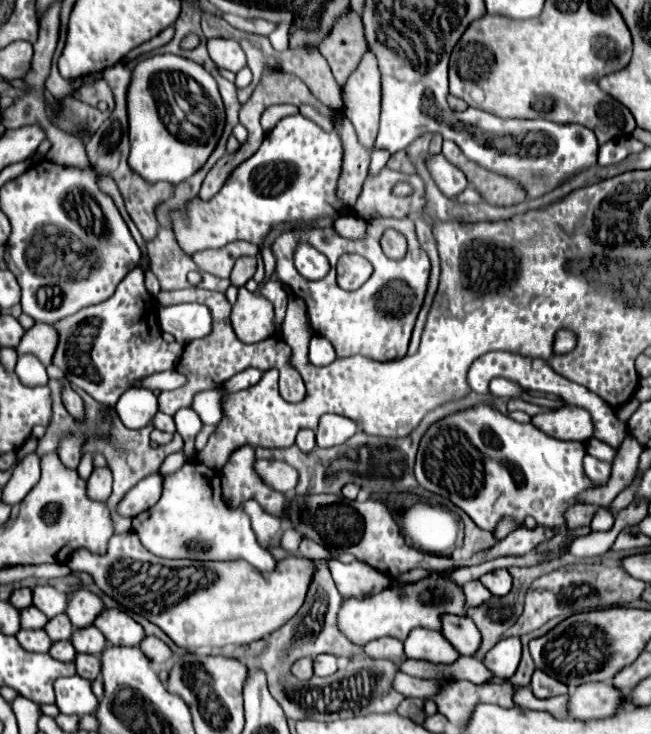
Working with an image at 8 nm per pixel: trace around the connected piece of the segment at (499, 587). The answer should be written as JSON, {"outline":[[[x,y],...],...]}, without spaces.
{"outline":[[[496,569],[480,577],[480,583],[492,593],[492,595],[506,595],[512,589],[512,577],[506,569]]]}

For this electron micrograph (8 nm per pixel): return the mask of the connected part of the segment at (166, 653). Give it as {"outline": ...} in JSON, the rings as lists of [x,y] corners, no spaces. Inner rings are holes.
{"outline":[[[146,635],[146,637],[142,639],[142,643],[140,643],[140,649],[142,649],[144,655],[146,655],[150,661],[154,661],[154,663],[164,663],[164,661],[168,661],[168,659],[172,657],[172,651],[168,649],[168,645],[166,645],[164,641],[160,641],[158,637]]]}

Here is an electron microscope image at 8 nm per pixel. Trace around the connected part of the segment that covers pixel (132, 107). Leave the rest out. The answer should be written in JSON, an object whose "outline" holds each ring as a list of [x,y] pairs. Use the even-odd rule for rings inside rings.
{"outline":[[[164,53],[164,55],[152,55],[152,57],[142,59],[142,61],[136,63],[136,67],[132,69],[132,81],[130,81],[128,93],[126,93],[128,121],[130,121],[130,147],[132,147],[128,163],[138,175],[148,179],[148,183],[156,183],[156,181],[180,183],[182,179],[196,173],[206,163],[212,149],[216,147],[216,139],[212,139],[212,135],[210,135],[208,143],[184,143],[184,141],[176,139],[166,129],[162,119],[158,117],[158,107],[156,107],[154,95],[152,95],[152,77],[158,77],[162,73],[170,75],[170,71],[178,71],[178,73],[188,71],[188,77],[192,77],[196,83],[200,83],[200,87],[204,87],[208,97],[220,99],[214,77],[202,65],[198,65],[190,59],[184,59],[180,55]]]}

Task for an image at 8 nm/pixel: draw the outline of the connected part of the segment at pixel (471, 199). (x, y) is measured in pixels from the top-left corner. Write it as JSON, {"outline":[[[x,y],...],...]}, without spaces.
{"outline":[[[468,185],[462,193],[458,193],[454,197],[454,201],[458,201],[458,203],[480,203],[482,197],[480,197],[480,193],[472,185]]]}

